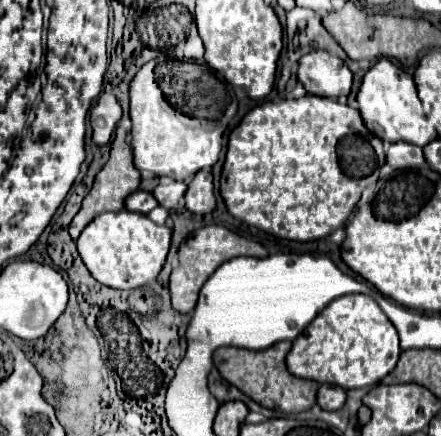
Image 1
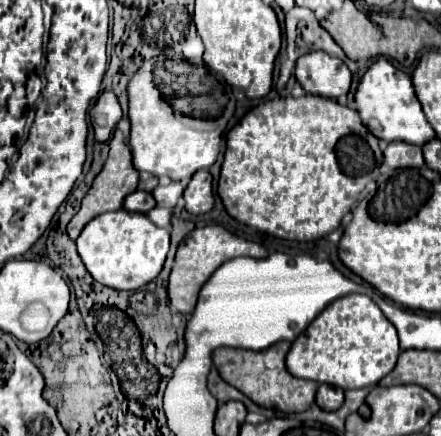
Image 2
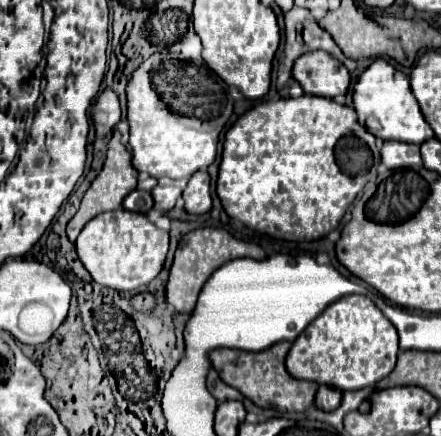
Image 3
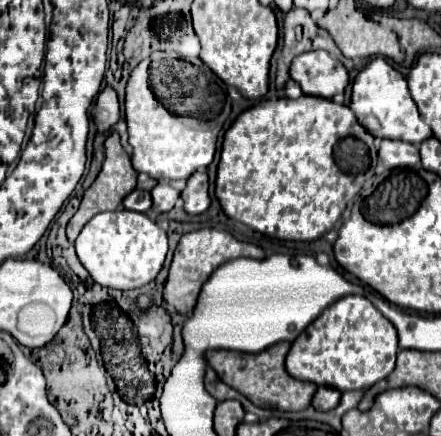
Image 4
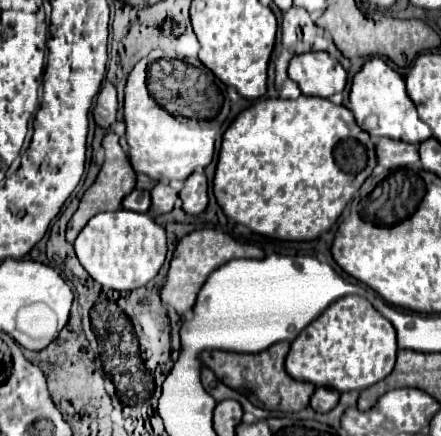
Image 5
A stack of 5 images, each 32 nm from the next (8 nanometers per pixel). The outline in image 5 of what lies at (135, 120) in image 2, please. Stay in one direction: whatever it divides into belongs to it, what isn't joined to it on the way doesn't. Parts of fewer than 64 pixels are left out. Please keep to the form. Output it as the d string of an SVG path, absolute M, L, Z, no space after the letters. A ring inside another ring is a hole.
M140 60L124 88L124 124L130 164L136 172L152 180L186 180L196 168L206 168L212 162L214 140L220 128L216 128L216 124L204 124L204 120L188 120L162 110L148 94L146 68L148 60Z

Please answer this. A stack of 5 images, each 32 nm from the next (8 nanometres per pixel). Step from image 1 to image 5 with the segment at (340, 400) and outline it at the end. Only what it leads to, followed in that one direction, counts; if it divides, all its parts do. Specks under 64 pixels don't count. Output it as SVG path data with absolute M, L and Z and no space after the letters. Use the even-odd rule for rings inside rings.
M316 388L316 392L310 398L310 406L316 412L326 414L338 404L338 398L340 398L340 394L336 390L332 390L332 388Z

